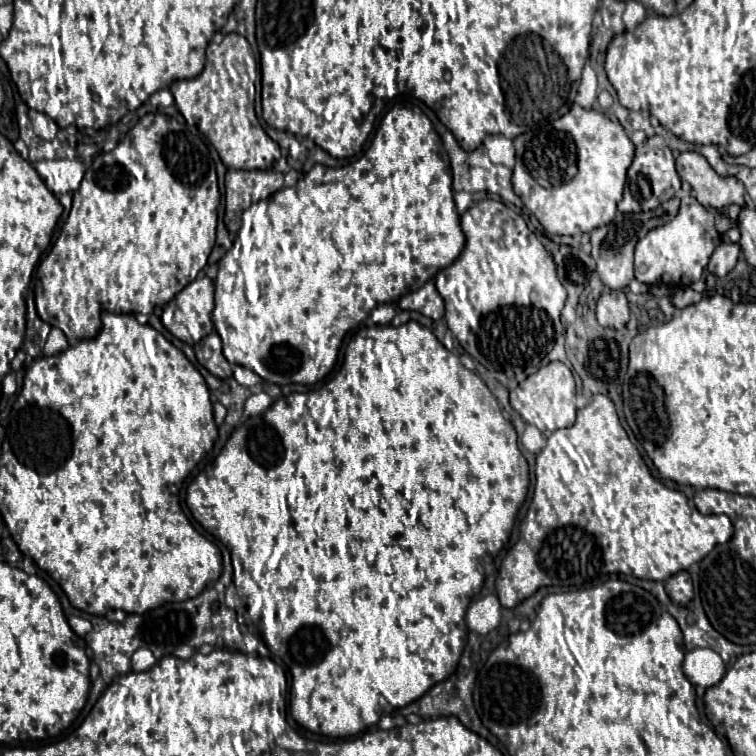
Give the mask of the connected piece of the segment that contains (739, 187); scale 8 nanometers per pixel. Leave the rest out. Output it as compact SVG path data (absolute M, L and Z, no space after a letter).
M697 152L679 154L677 174L693 188L695 198L703 206L721 210L731 204L737 206L745 204L745 186L733 176L721 178L719 174L715 174L715 170L707 164L707 160Z

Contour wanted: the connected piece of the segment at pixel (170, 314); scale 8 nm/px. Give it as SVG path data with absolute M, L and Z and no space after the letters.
M201 278L193 280L187 284L175 299L166 307L161 315L163 326L171 332L175 338L185 342L185 344L195 344L207 334L215 330L211 322L211 312L213 312L213 280L211 278Z

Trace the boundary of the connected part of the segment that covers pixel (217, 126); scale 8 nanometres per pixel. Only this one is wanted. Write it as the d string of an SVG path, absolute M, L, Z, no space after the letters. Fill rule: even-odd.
M230 33L219 44L209 44L205 70L195 80L179 80L177 86L171 86L174 103L187 120L187 126L207 136L227 168L271 170L281 156L279 146L265 134L257 120L254 101L258 77L258 64L247 39Z

